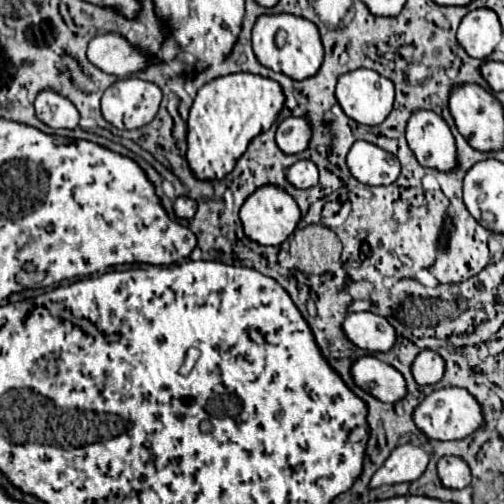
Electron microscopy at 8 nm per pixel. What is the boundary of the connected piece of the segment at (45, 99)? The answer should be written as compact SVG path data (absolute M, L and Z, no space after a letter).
M41 90L37 94L35 112L51 128L75 128L79 124L79 112L73 102L53 90Z

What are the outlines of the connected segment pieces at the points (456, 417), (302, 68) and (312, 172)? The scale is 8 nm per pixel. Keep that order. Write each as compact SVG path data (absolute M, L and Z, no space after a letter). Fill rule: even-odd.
M439 388L439 390L433 390L415 406L413 422L429 440L461 440L483 424L483 416L481 416L481 406L467 390Z
M275 14L275 16L257 18L253 26L253 52L265 68L271 68L273 72L281 72L295 82L315 76L323 62L323 46L319 40L317 26L313 22L307 22L305 18L295 18L293 14ZM281 30L285 32L285 46L277 48L275 36Z
M299 160L295 162L289 170L287 170L287 180L295 186L295 188L311 188L317 184L319 174L317 174L317 166L309 160Z

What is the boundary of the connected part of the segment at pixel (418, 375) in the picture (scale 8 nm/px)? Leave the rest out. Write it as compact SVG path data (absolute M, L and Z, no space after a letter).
M423 350L421 354L417 354L411 372L417 384L437 384L443 376L445 370L445 362L443 358L439 358L439 354L431 352L431 350Z

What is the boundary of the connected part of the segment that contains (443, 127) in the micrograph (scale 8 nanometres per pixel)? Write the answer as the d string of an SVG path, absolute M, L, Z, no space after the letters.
M415 110L411 114L407 142L421 166L437 170L455 166L455 138L447 122L433 110Z

